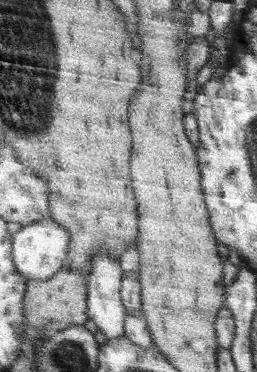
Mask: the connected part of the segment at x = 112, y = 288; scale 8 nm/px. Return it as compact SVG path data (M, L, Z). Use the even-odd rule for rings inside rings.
M103 250L95 258L95 268L90 272L90 318L109 340L127 337L126 318L129 314L122 295L125 270L117 258Z

